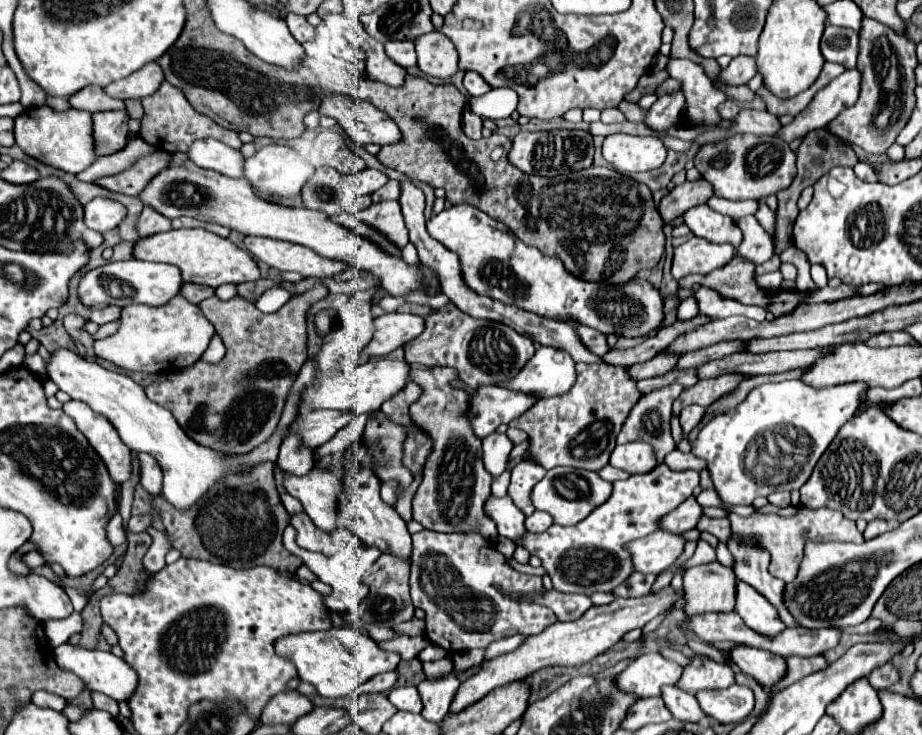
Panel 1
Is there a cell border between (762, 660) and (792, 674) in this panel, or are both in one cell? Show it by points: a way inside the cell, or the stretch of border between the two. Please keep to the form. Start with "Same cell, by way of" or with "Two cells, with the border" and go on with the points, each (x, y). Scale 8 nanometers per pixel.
Two cells, with the border (769, 691), (771, 690), (771, 687), (774, 687), (777, 683), (779, 683), (779, 681), (781, 681), (783, 677), (786, 677), (786, 658)

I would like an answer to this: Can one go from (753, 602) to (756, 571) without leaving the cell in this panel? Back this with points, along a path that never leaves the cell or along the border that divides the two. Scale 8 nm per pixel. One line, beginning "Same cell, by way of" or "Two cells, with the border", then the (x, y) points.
Two cells, with the border (738, 581), (751, 585), (753, 589), (756, 589), (763, 597), (766, 597), (778, 609), (786, 628)

